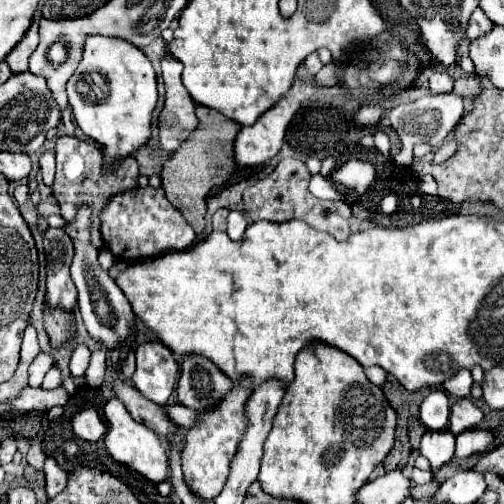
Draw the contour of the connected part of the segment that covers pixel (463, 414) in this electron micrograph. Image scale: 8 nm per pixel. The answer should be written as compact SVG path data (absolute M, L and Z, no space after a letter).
M459 399L451 407L451 417L449 417L449 427L447 431L453 435L459 435L461 431L479 425L483 421L483 411L471 401L471 399Z

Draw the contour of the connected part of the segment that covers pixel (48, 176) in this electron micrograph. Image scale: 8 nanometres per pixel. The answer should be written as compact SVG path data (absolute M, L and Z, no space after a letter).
M46 151L40 158L40 168L43 182L51 186L55 177L55 152Z

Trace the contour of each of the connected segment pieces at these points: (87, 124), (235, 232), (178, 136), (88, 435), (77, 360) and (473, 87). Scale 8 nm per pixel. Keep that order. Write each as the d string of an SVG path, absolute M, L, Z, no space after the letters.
M87 35L81 61L67 83L67 93L79 129L105 147L107 163L131 155L149 139L157 79L151 61L133 43L119 37Z
M231 211L229 213L229 225L227 225L227 235L231 239L241 239L243 233L245 233L245 227L247 227L247 219L243 213L239 211Z
M169 51L161 57L165 81L165 105L159 113L159 145L173 153L197 127L195 101L181 83L183 65Z
M85 407L71 419L73 431L77 437L85 441L99 441L105 435L105 423L101 421L99 413L93 407Z
M77 345L73 351L73 357L71 357L71 373L75 377L85 375L85 371L89 367L89 359L91 359L91 351L85 345Z
M459 77L459 79L455 79L455 93L459 93L463 99L473 99L475 95L477 95L477 91L479 91L481 87L479 87L479 79L477 77Z

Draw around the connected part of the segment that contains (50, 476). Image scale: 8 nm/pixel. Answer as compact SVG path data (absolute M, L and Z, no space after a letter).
M53 457L45 459L43 473L45 473L45 483L47 483L47 497L55 497L57 493L61 493L65 489L67 473L57 465L57 461Z

